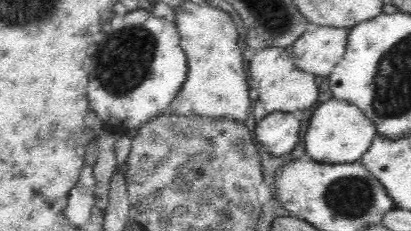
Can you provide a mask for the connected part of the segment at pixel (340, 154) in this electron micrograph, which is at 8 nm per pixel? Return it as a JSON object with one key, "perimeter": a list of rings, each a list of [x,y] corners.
{"perimeter":[[[330,98],[312,112],[308,130],[304,130],[302,133],[301,146],[304,148],[304,152],[308,152],[308,156],[312,160],[330,164],[350,164],[357,162],[370,148],[376,133],[377,129],[374,124],[366,118],[358,106]]]}

